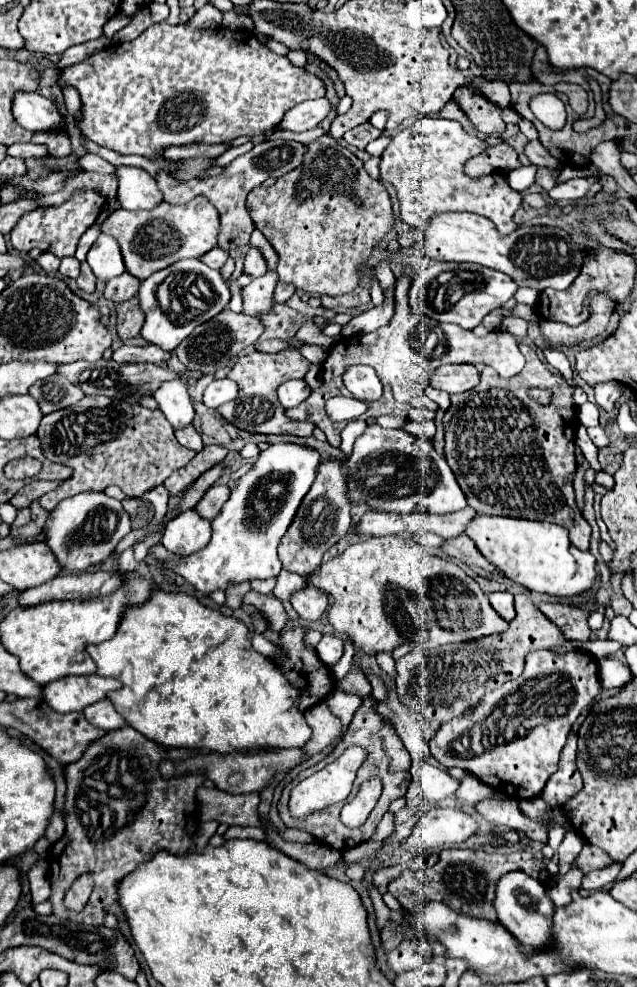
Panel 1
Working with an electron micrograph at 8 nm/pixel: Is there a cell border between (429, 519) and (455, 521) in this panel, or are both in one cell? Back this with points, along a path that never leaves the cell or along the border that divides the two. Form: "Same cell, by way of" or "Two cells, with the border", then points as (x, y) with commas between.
Same cell, by way of (443, 527)

